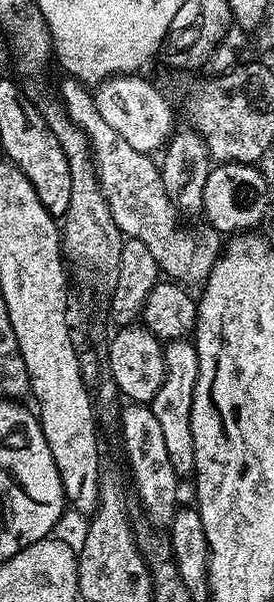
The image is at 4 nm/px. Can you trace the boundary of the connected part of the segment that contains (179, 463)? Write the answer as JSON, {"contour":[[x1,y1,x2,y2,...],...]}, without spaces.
{"contour":[[191,340,168,342,163,347,165,360,165,376,161,388,157,388,157,396,149,404,153,415,157,416,162,427,162,437,169,452,170,463,179,476,191,476,195,473,195,453,193,452,193,428,191,413,193,412,193,392,197,384,199,361,195,351,195,343]]}

